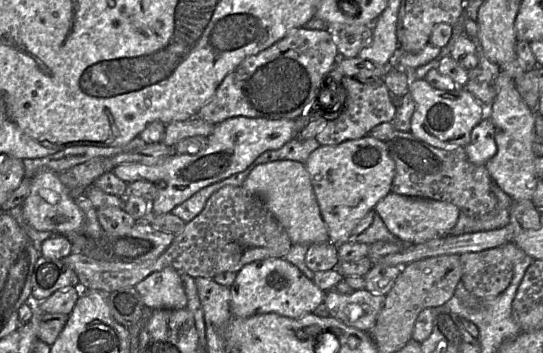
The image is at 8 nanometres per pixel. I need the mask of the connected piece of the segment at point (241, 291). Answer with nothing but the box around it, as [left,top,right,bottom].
[230,258,325,318]

